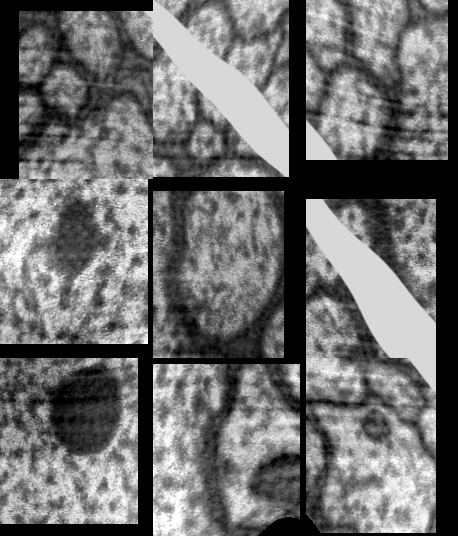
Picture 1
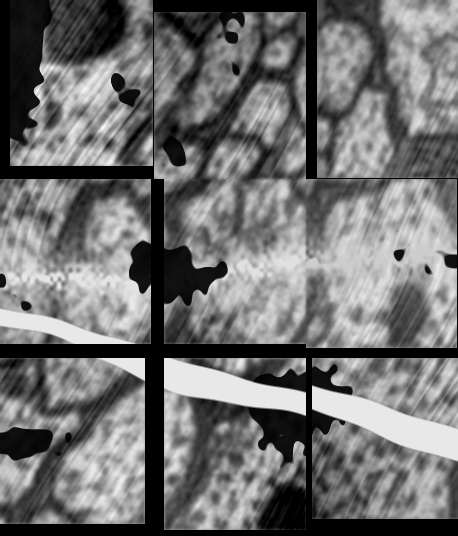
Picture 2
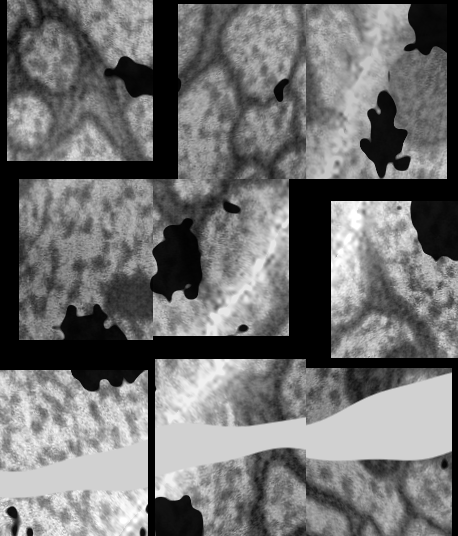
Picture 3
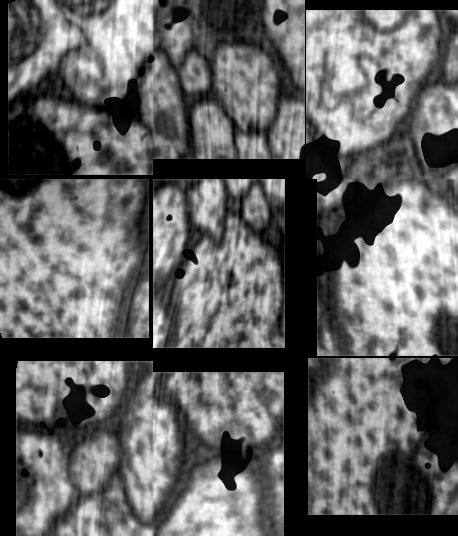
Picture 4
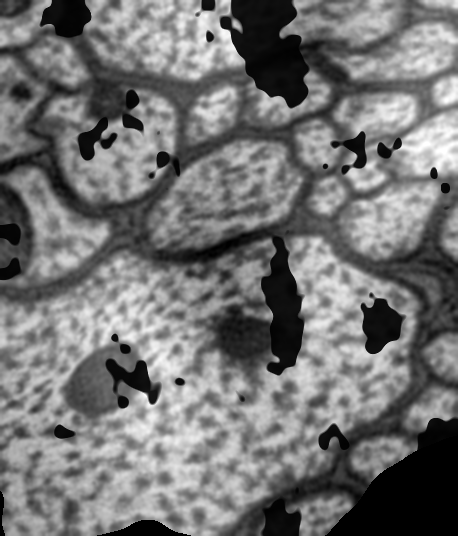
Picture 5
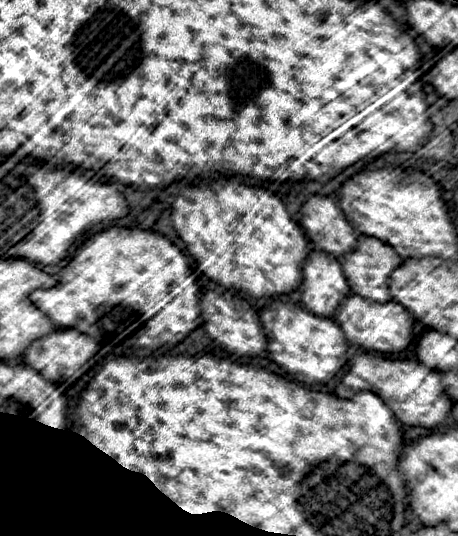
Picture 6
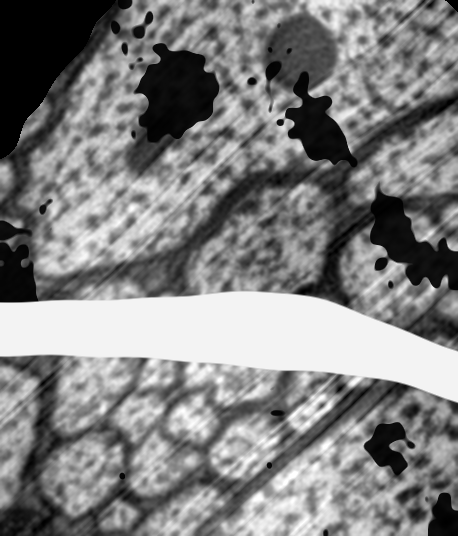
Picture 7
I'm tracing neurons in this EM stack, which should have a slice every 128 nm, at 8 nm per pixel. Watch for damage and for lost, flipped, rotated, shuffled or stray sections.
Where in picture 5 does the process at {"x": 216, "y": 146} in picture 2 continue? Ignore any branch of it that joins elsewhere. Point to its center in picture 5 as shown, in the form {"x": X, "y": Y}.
{"x": 316, "y": 143}

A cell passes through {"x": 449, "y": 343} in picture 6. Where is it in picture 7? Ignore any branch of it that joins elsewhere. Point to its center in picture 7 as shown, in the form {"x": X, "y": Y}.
{"x": 120, "y": 514}

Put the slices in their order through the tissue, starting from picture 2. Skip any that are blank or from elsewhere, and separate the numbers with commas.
2, 4, 7, 1, 5, 6, 3

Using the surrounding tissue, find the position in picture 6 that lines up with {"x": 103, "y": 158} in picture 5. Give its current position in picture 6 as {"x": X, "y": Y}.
{"x": 121, "y": 276}

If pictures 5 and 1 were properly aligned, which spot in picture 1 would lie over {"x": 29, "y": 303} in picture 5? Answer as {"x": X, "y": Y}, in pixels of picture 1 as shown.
{"x": 202, "y": 497}

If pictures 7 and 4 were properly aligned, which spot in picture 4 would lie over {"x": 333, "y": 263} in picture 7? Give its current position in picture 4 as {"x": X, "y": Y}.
{"x": 174, "y": 408}

